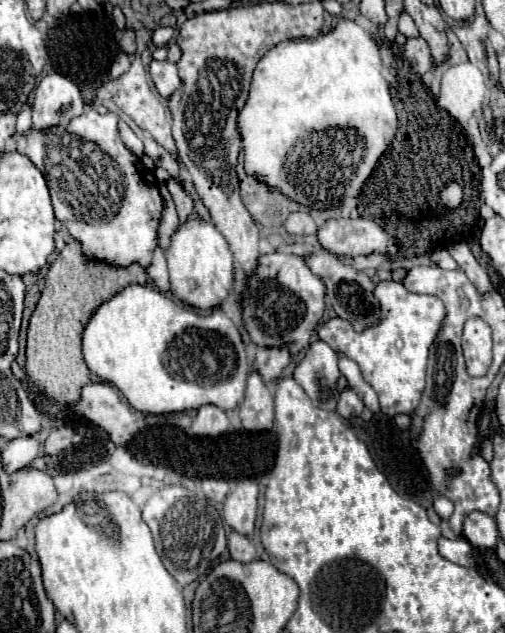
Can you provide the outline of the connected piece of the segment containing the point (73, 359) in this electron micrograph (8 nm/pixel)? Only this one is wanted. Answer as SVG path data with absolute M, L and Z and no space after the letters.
M75 239L57 253L45 275L45 289L41 291L41 299L31 315L25 361L29 379L49 399L55 399L59 403L77 403L81 387L91 381L89 367L85 365L81 355L81 331L89 321L89 315L105 299L113 297L121 287L127 287L129 283L153 285L147 269L139 263L117 267L105 261L87 259L81 251L81 243Z

